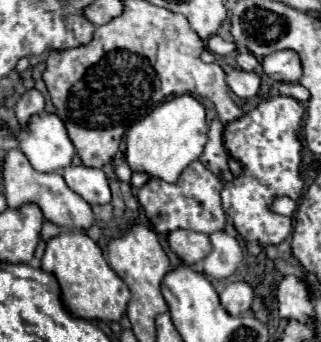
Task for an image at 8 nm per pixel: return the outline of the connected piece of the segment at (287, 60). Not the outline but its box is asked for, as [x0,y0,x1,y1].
[262,50,302,82]

